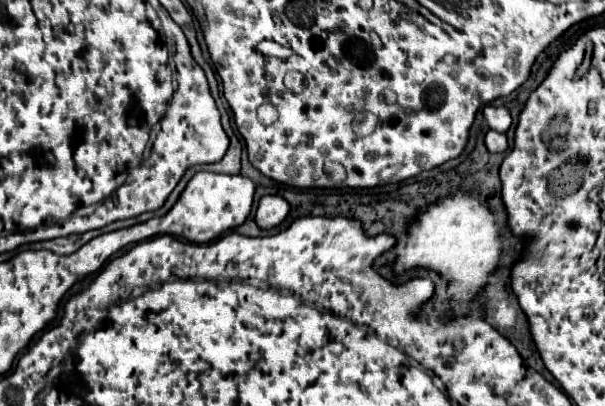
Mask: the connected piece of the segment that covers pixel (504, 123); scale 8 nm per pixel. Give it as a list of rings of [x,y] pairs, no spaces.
[[[484,106],[484,118],[488,122],[488,128],[490,130],[496,130],[496,132],[506,132],[512,124],[512,118],[508,114],[506,108],[498,108],[498,106]]]

